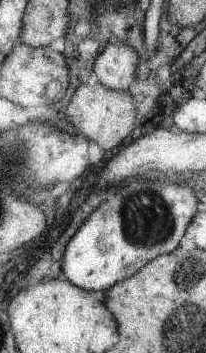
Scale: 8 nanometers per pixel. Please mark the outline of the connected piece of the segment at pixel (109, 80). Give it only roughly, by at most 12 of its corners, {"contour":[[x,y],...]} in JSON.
{"contour":[[110,43],[94,71],[106,87],[131,90],[141,57],[134,47]]}

